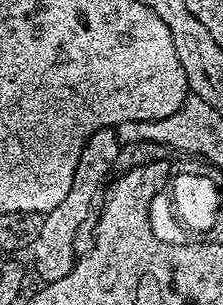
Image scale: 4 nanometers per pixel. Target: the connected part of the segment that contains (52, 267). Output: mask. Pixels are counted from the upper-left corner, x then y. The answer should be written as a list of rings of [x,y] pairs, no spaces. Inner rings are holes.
[[[113,128],[96,130],[80,151],[80,159],[72,175],[72,187],[68,187],[68,195],[64,195],[60,207],[43,216],[42,226],[32,246],[34,269],[43,277],[41,279],[43,282],[59,281],[64,279],[64,275],[73,271],[76,260],[74,252],[76,231],[80,231],[80,227],[87,224],[95,216],[99,206],[105,202],[108,196],[106,176],[112,171],[115,172],[119,148],[118,135]]]

